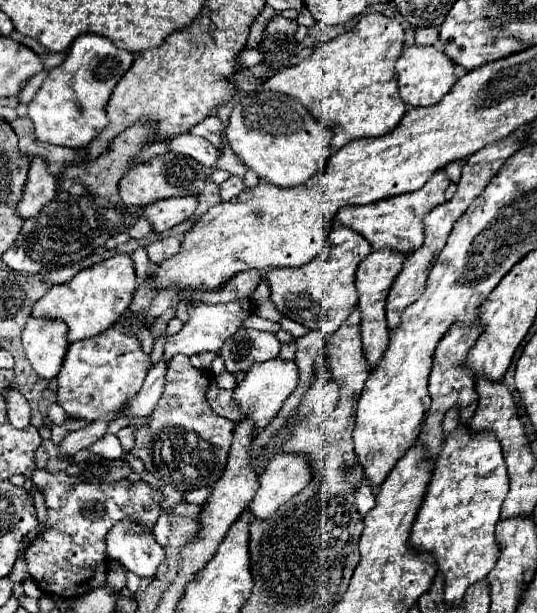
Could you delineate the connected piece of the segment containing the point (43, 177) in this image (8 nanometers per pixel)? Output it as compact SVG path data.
M33 157L31 167L29 167L29 179L25 185L23 199L17 205L17 213L23 219L33 217L45 203L53 201L57 195L57 181L49 173L47 161L43 157Z

